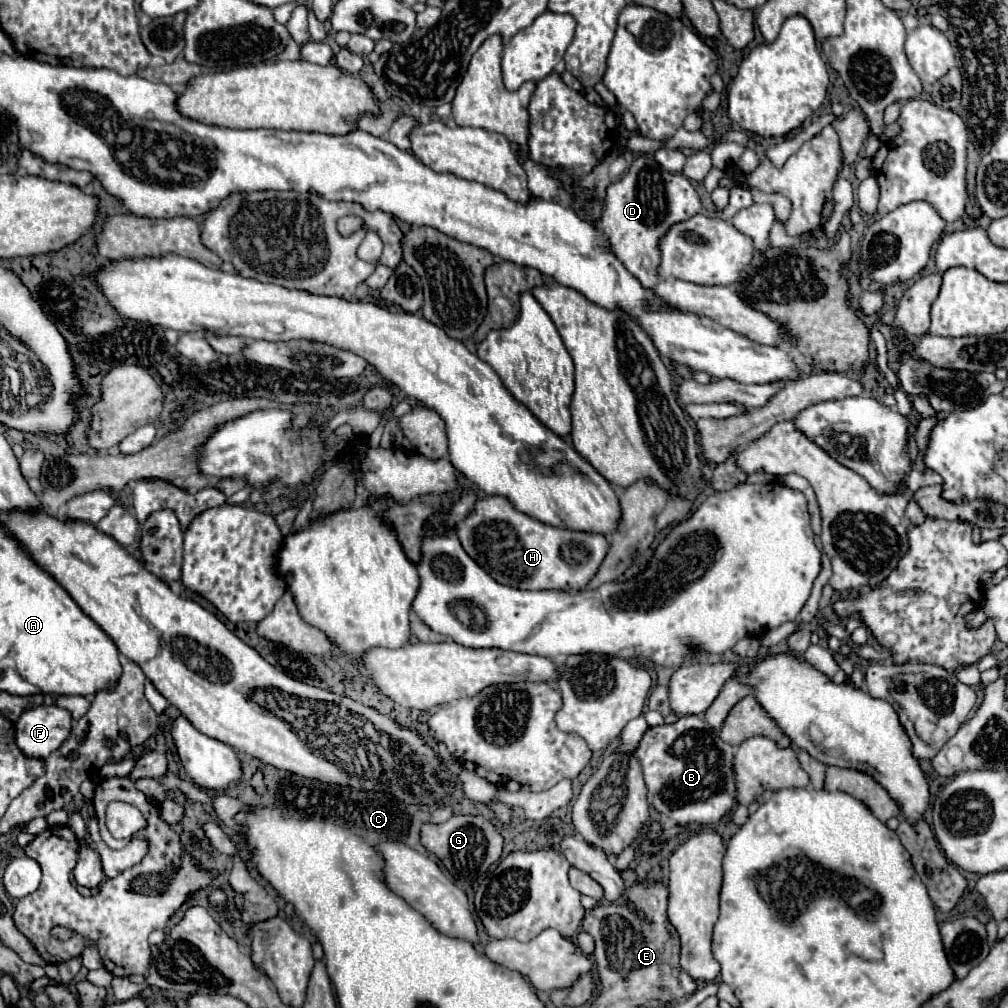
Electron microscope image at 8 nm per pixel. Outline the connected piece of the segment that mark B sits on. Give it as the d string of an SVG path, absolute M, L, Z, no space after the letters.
M682 716L674 724L648 728L634 756L642 766L648 804L676 824L712 826L734 806L734 746L716 736L700 716Z

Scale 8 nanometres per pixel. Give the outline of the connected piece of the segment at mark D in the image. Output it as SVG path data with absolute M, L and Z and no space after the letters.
M640 154L630 170L614 184L608 186L606 192L606 208L600 220L600 228L604 230L604 234L608 234L610 244L612 244L612 254L626 266L626 270L630 274L634 274L642 288L652 290L658 282L658 266L660 266L660 238L664 238L664 232L668 232L668 228L672 228L672 224L678 224L680 220L690 220L692 216L696 216L696 212L700 214L712 214L706 208L702 208L700 198L696 194L696 190L692 188L692 184L688 182L688 178L684 174L670 174L664 168L660 168L660 164L656 164L656 160L652 160L652 154Z

